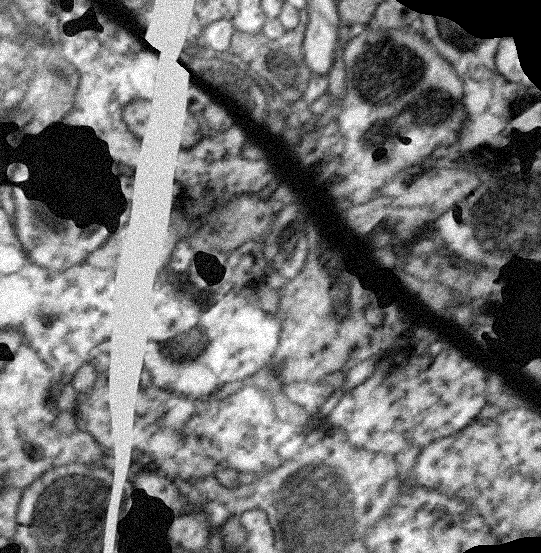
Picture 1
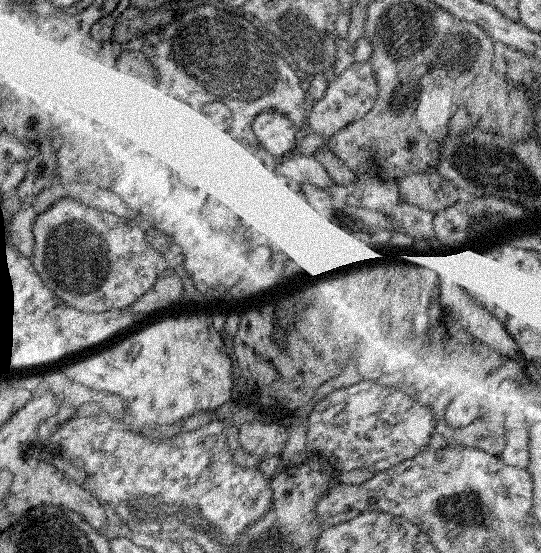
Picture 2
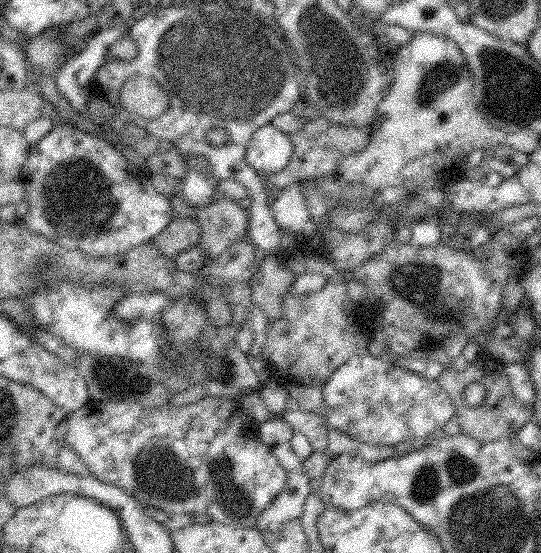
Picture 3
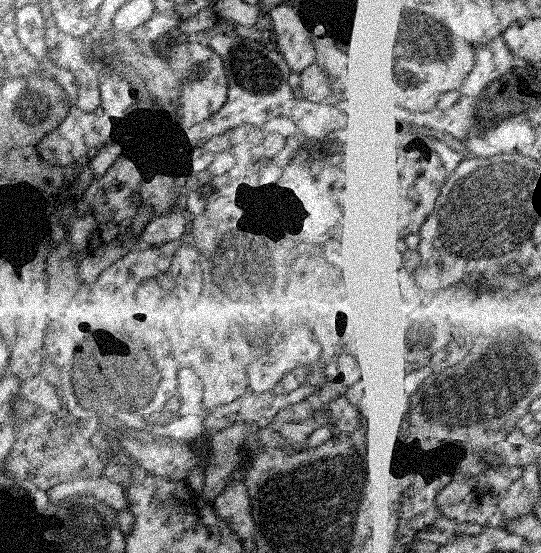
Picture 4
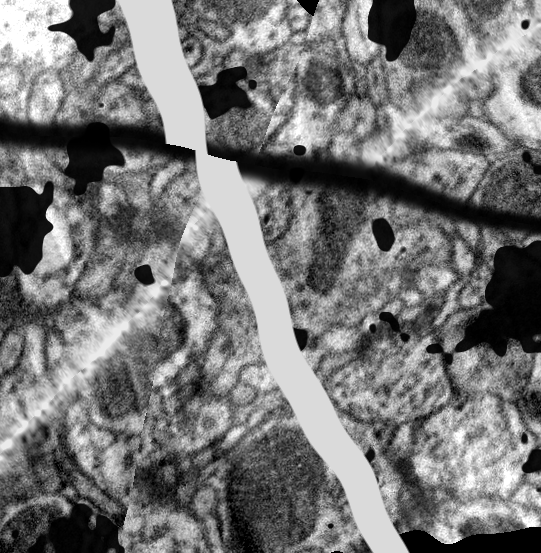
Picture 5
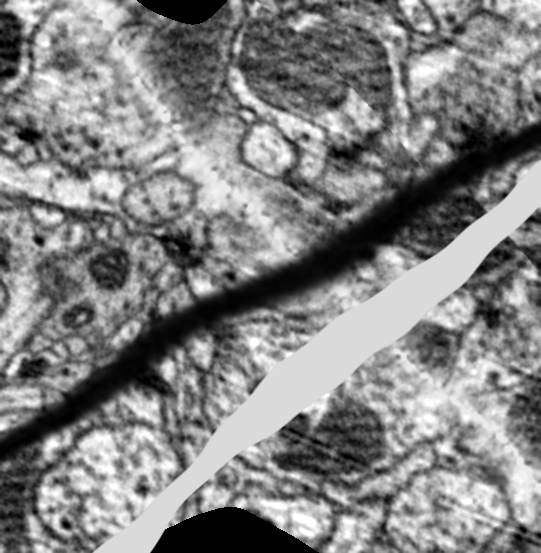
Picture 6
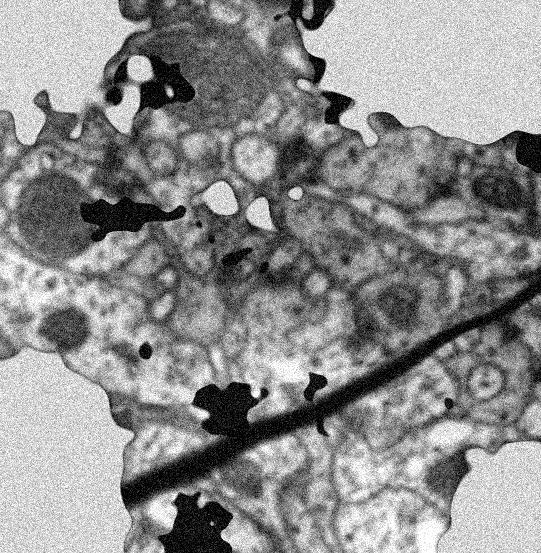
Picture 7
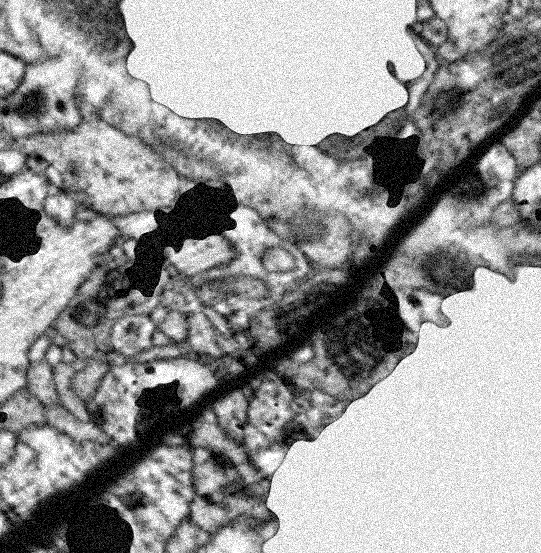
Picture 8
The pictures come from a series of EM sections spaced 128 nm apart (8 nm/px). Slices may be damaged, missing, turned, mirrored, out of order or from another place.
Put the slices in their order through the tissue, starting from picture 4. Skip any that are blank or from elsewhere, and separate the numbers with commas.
4, 5, 1, 2, 7, 3, 6, 8

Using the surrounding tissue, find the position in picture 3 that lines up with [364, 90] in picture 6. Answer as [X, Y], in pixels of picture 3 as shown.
[190, 70]

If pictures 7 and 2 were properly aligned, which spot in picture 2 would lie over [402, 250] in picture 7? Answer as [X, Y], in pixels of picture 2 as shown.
[416, 239]

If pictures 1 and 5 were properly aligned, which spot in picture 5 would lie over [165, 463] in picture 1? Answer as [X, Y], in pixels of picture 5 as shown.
[109, 498]

